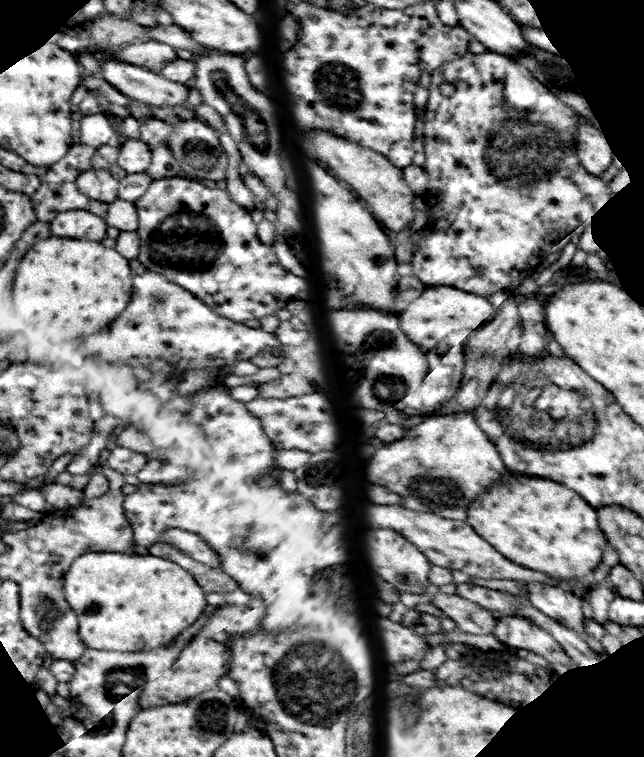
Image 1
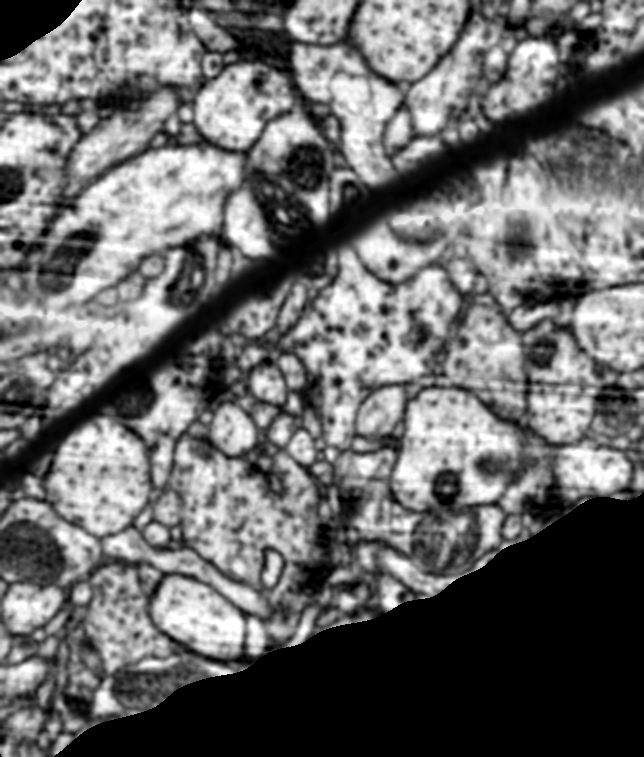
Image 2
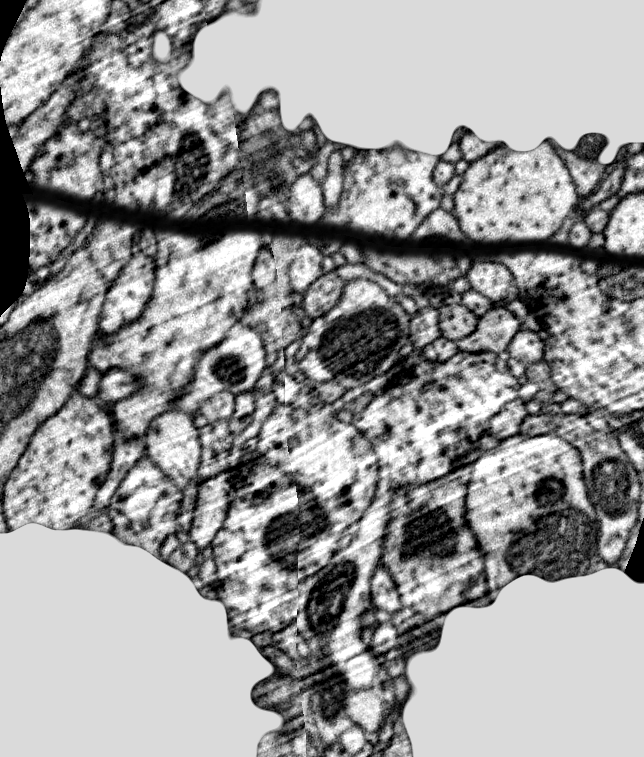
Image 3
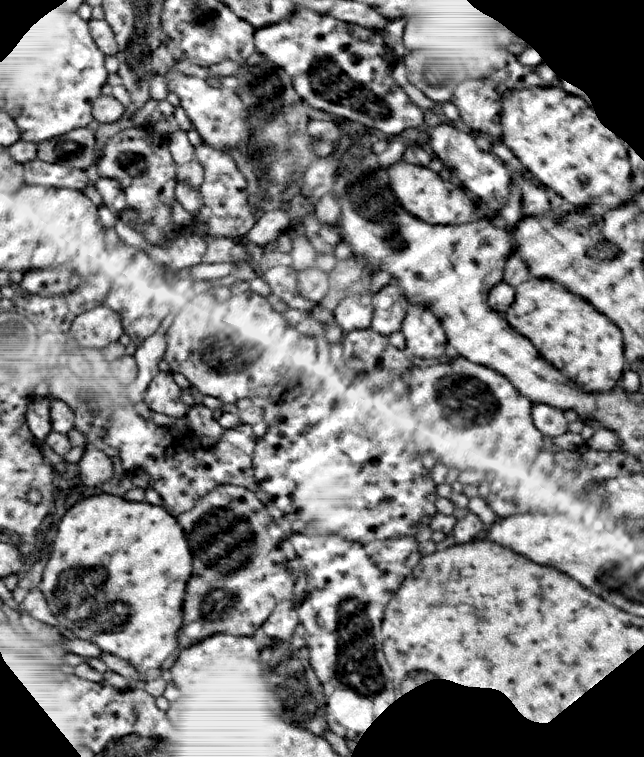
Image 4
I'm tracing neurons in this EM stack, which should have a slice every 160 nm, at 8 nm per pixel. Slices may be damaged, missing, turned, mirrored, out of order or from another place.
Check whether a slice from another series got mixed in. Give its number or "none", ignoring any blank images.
none

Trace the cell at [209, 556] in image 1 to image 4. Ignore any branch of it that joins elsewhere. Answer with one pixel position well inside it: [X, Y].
[96, 466]

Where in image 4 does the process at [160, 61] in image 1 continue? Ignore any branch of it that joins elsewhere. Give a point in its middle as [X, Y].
[58, 75]

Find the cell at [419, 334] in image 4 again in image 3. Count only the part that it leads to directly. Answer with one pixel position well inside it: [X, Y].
[173, 444]

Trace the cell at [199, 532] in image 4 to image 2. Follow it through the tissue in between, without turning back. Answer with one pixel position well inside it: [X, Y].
[486, 360]

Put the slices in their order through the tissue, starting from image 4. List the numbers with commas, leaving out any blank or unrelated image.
4, 3, 2, 1

